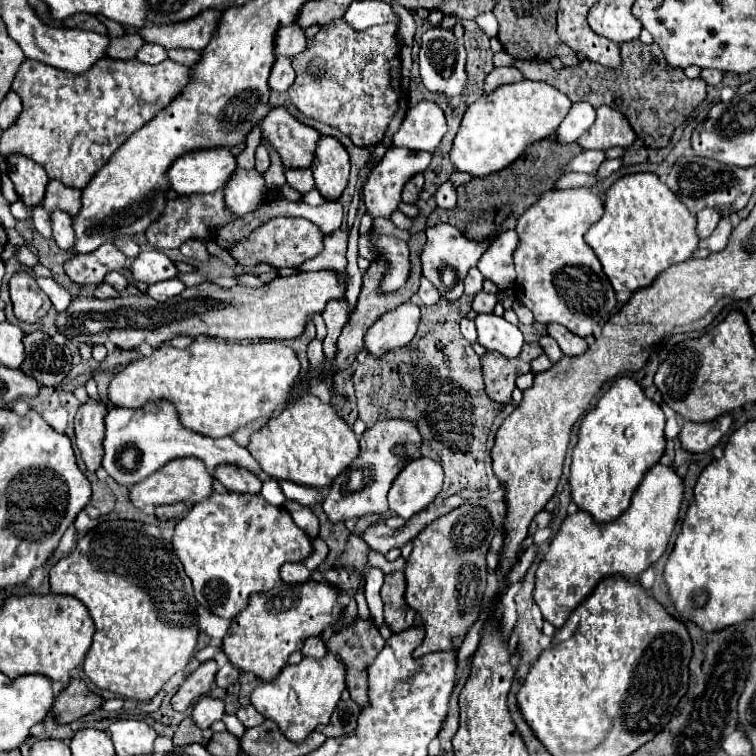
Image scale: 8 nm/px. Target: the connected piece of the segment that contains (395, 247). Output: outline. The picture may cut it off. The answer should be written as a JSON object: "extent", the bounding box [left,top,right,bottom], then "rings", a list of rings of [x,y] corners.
{"extent":[373,236,409,292],"rings":[[[375,236],[373,242],[379,248],[381,256],[389,262],[389,270],[385,274],[385,280],[381,282],[383,292],[395,292],[405,284],[409,276],[409,248],[403,240],[389,236]]]}

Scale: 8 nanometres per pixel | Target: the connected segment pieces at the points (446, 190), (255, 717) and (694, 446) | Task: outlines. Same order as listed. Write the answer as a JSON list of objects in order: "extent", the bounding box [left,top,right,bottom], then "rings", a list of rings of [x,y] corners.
[{"extent":[435,182,455,208],"rings":[[[445,182],[437,192],[435,192],[435,200],[437,200],[437,206],[443,206],[443,208],[453,208],[455,206],[455,188],[451,182]]]},{"extent":[237,704,263,728],"rings":[[[247,704],[247,706],[243,706],[243,708],[239,708],[237,710],[237,718],[243,722],[243,726],[245,728],[253,728],[253,726],[259,726],[259,724],[263,724],[263,716],[251,706],[251,704]]]},{"extent":[679,414,733,452],"rings":[[[723,414],[711,422],[685,422],[679,440],[689,452],[705,452],[713,448],[731,428],[733,414]]]}]

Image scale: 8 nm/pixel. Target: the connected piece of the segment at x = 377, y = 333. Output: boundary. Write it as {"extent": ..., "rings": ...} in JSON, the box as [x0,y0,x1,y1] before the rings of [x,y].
{"extent":[365,302,421,356],"rings":[[[405,302],[391,312],[385,312],[365,334],[365,348],[373,356],[383,356],[393,348],[411,342],[419,324],[421,308],[415,302]]]}

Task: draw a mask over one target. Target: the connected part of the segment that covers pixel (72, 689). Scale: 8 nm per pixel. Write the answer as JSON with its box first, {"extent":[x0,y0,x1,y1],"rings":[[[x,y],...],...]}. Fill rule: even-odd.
{"extent":[53,680,103,724],"rings":[[[71,680],[67,688],[61,690],[53,704],[53,714],[59,724],[69,724],[85,714],[95,712],[103,706],[103,698],[93,694],[83,680]]]}

